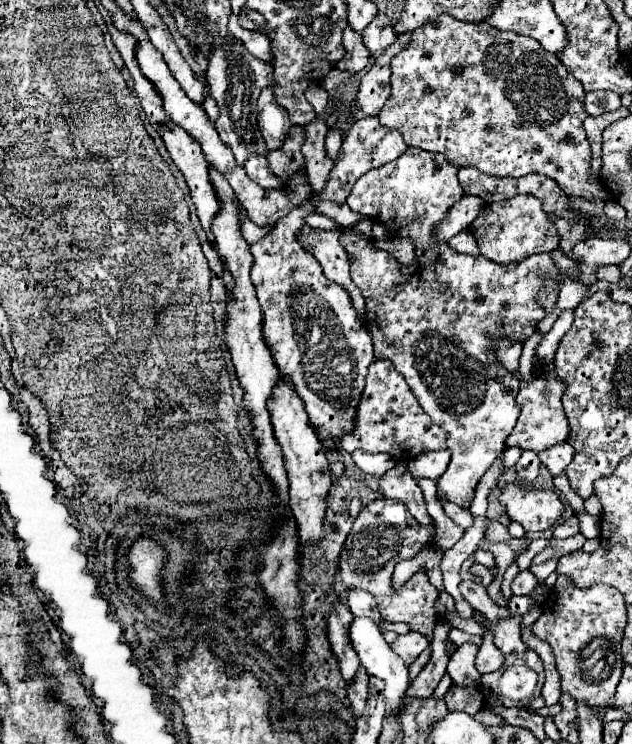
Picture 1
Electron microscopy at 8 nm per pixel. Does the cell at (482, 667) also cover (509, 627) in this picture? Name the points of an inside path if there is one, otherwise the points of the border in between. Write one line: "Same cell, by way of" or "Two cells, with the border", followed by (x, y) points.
Two cells, with the border (483, 627), (489, 629), (491, 635), (493, 635), (494, 644), (504, 653), (505, 659)

